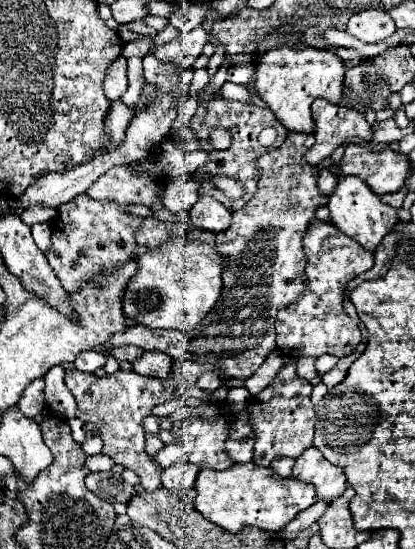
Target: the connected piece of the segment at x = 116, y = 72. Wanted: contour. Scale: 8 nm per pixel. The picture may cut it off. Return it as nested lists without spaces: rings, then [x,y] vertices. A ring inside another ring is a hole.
[[[120,55],[120,57],[116,57],[116,61],[110,63],[110,69],[106,69],[104,95],[110,101],[118,101],[124,95],[126,87],[128,87],[128,79],[126,79],[126,59]]]

